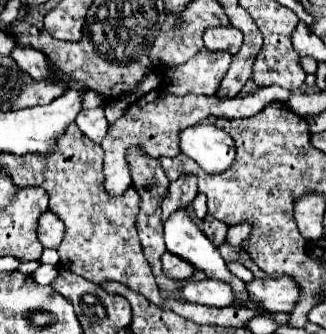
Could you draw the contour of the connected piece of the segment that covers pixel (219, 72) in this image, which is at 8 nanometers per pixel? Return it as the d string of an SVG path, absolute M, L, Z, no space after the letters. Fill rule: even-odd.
M199 51L193 59L165 73L165 89L173 95L215 95L231 63L231 55Z

